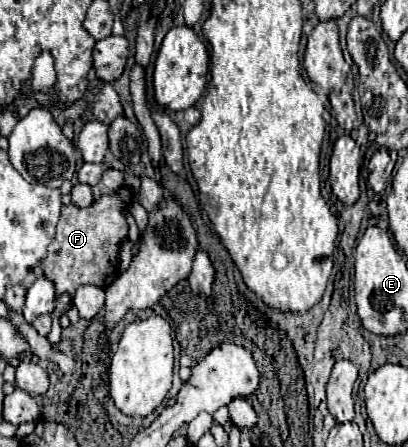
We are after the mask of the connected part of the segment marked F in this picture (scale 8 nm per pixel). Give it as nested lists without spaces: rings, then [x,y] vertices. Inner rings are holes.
[[[121,187],[115,195],[103,195],[93,205],[81,209],[77,205],[65,205],[57,223],[57,235],[49,245],[47,257],[41,263],[45,277],[55,281],[57,295],[69,291],[75,295],[79,285],[107,287],[119,273],[119,243],[127,237],[125,209],[131,205],[131,191]]]

